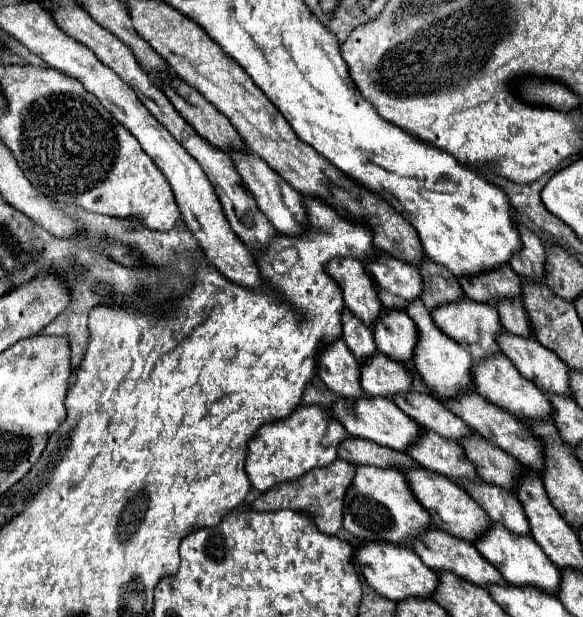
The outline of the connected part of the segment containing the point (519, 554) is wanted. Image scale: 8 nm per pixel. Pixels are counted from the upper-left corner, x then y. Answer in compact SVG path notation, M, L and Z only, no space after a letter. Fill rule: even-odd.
M492 526L492 534L488 534L488 538L484 538L484 542L476 542L478 552L500 570L500 574L506 578L508 584L512 586L532 586L538 588L546 594L558 596L560 592L560 570L556 566L552 566L552 562L548 560L548 556L544 554L544 550L534 542L534 538L516 538L516 534L508 534L508 530L504 530L504 526Z

